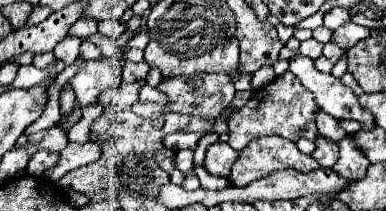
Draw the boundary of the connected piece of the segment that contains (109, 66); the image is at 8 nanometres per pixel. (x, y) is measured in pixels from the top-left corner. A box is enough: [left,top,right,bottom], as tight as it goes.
[70,57,122,105]

